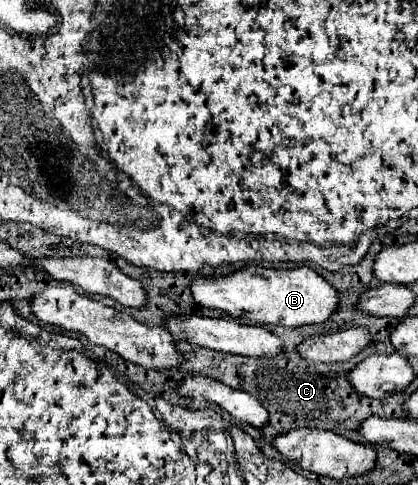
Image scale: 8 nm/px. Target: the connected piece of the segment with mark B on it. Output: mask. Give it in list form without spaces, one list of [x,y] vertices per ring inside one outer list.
[[[249,266],[225,276],[197,276],[191,280],[189,290],[197,304],[229,314],[231,318],[247,318],[257,324],[279,324],[279,326],[305,326],[325,322],[337,310],[335,288],[309,266],[293,270]]]

